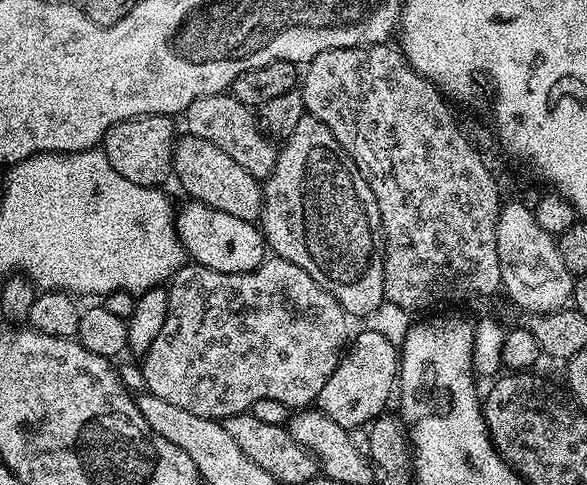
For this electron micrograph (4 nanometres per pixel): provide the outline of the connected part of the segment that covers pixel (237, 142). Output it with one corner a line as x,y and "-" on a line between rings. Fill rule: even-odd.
220,94
197,98
197,102
193,102
187,108
185,119
187,119
186,131
190,135
205,138
205,142
213,142
213,146
217,146
217,150
229,154
229,158
233,158
233,162
238,162
244,170
249,170
249,174
253,174
253,178
263,182
271,175
275,168
276,145
271,137
264,136
259,129
256,113
245,107
237,97

